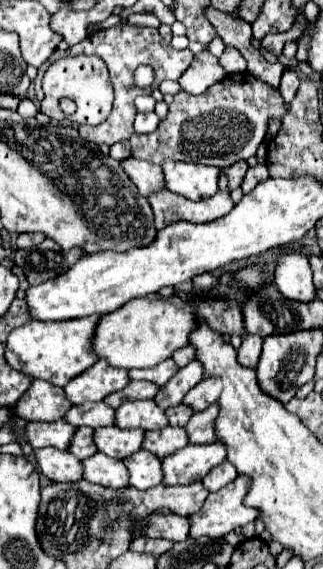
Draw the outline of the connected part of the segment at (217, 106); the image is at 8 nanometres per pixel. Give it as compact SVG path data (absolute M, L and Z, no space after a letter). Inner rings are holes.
M248 72L228 74L206 92L194 96L180 90L168 106L168 116L150 134L132 134L132 156L162 164L166 158L180 162L200 162L216 168L228 168L234 162L256 154L266 136L268 118L282 118L286 104L278 90Z

